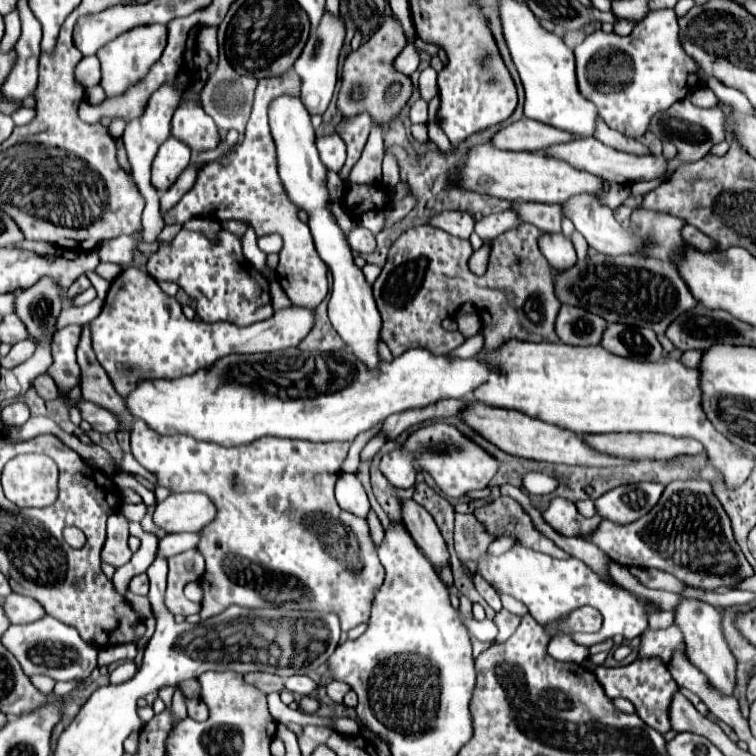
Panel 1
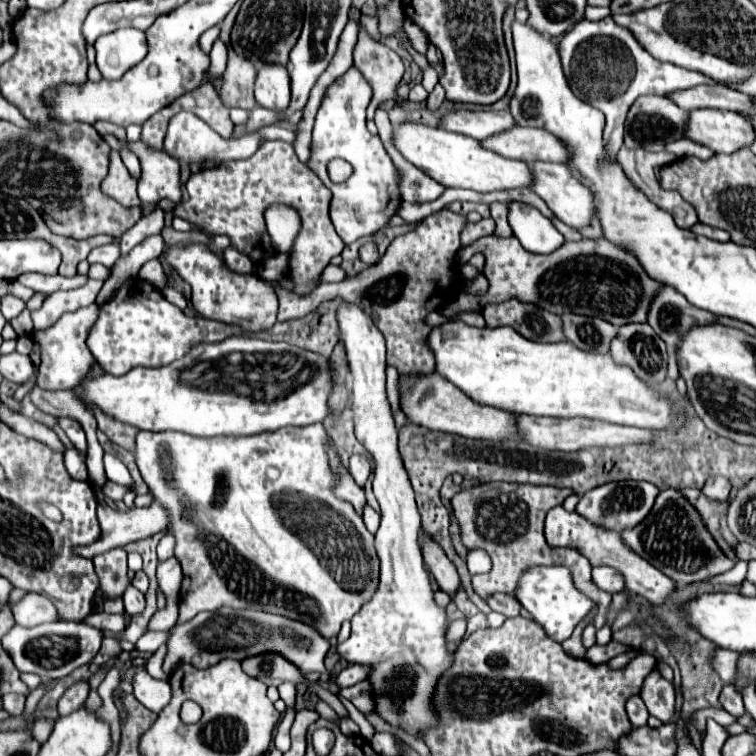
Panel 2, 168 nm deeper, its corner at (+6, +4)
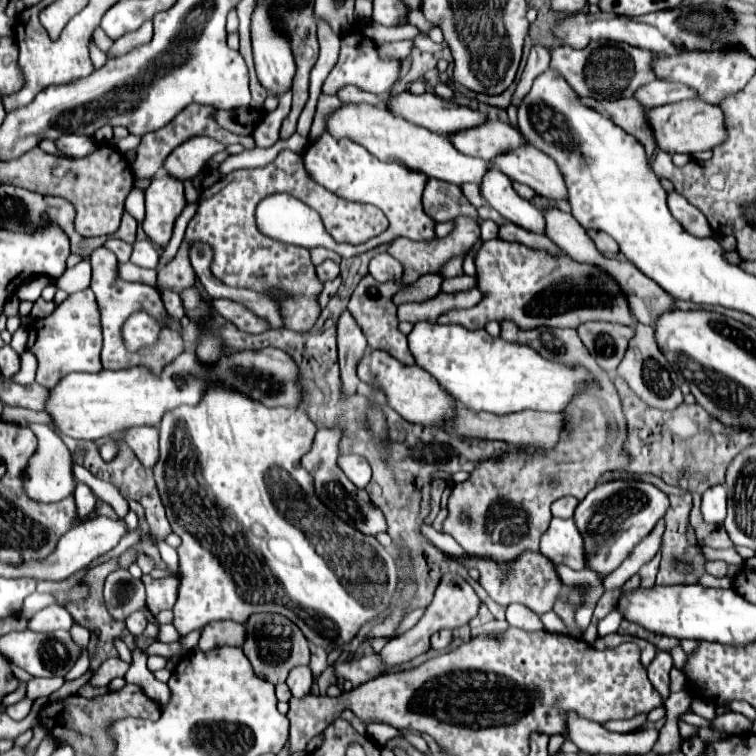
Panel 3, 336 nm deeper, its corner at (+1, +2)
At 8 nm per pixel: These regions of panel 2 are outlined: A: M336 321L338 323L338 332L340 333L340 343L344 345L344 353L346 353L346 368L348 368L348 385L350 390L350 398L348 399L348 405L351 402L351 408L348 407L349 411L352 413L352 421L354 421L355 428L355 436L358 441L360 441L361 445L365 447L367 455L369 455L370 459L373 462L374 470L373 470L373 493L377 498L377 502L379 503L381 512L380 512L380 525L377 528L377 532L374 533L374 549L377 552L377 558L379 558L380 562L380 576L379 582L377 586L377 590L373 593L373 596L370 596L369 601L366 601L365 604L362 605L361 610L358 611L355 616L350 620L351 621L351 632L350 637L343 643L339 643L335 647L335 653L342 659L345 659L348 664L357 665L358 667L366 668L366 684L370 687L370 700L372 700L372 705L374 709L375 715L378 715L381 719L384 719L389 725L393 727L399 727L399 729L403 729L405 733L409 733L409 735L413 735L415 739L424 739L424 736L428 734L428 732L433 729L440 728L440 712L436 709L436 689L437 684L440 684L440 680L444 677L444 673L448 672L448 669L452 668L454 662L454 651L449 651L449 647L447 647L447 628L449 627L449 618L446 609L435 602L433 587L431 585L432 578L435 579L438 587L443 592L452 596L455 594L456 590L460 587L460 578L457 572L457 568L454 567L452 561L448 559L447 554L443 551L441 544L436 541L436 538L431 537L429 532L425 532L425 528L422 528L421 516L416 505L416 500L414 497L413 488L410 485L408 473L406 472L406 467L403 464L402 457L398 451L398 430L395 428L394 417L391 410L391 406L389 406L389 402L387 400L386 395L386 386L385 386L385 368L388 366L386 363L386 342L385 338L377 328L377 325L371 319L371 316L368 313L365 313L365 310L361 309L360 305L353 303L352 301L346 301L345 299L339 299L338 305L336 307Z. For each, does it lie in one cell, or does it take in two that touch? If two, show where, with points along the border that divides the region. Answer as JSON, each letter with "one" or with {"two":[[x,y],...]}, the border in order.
{"A":{"two":[[421,527],[417,541],[424,565],[432,577]]}}

